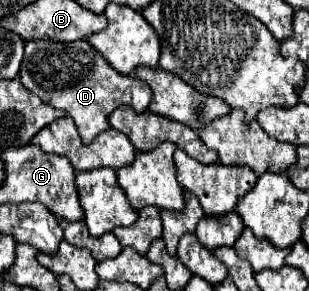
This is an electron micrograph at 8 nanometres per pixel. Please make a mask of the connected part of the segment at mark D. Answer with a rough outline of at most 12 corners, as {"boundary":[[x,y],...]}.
{"boundary":[[86,39],[28,41],[20,81],[84,143],[152,89]]}

